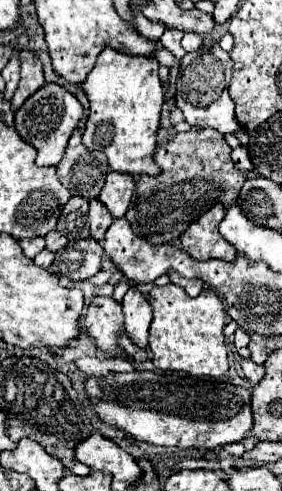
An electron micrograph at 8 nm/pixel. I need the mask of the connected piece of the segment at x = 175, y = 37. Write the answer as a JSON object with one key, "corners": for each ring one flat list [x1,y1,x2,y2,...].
{"corners":[[167,29,163,35,161,35,161,43,165,49,169,49,177,59,181,59,187,51,181,47,181,37,183,37,183,31,177,31,177,29]]}

